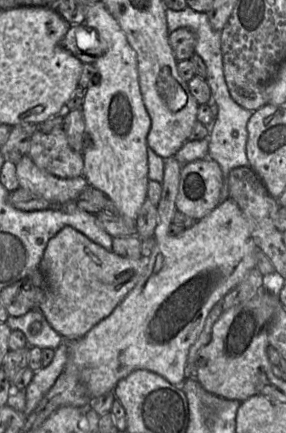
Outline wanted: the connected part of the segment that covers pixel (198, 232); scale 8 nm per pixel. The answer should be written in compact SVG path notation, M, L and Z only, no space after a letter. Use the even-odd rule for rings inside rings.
M169 157L165 159L164 167L161 198L156 206L158 221L153 236L156 242L147 259L144 273L108 317L97 323L82 338L73 340L70 344L66 366L76 369L92 397L112 392L121 379L138 369L154 372L172 385L181 385L186 379L188 351L202 332L211 309L256 267L257 246L251 236L246 218L231 198L220 203L207 216L179 236L169 235L169 227L177 211L176 199L183 166L175 157Z

